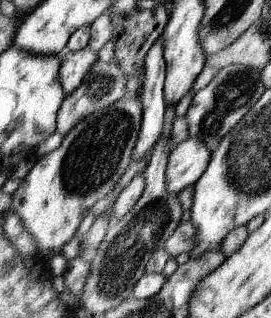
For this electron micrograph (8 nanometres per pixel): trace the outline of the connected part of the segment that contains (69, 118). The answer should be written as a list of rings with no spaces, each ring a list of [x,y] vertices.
[[[98,58],[97,62],[91,67],[91,71],[83,79],[82,85],[63,99],[63,105],[58,113],[58,133],[65,136],[84,116],[108,107],[123,98],[127,93],[126,84],[126,74],[114,58],[110,61],[102,61]]]

